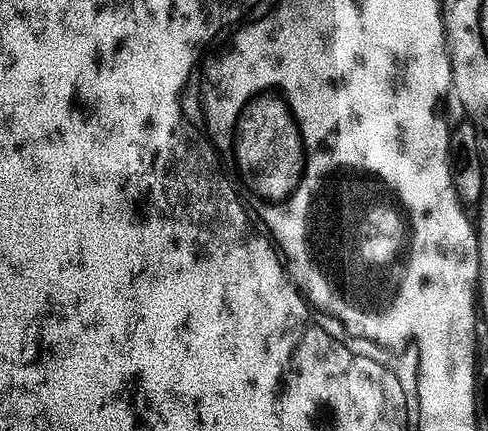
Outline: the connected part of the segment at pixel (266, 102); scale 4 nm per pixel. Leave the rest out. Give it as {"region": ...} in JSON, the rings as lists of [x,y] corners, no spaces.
{"region":[[[258,99],[245,103],[239,133],[239,161],[241,161],[241,179],[247,179],[249,185],[259,193],[273,199],[297,197],[297,193],[293,193],[291,189],[295,187],[301,175],[303,163],[299,153],[297,131],[283,103],[275,99]]]}

